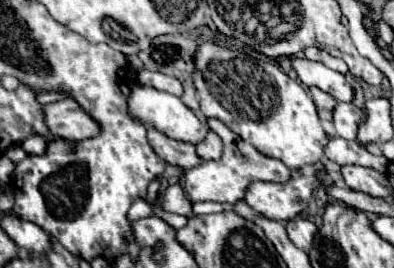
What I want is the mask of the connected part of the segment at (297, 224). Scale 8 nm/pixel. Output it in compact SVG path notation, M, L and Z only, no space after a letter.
M295 219L287 221L287 235L289 239L303 251L309 251L313 245L313 235L317 233L317 227L309 219Z

